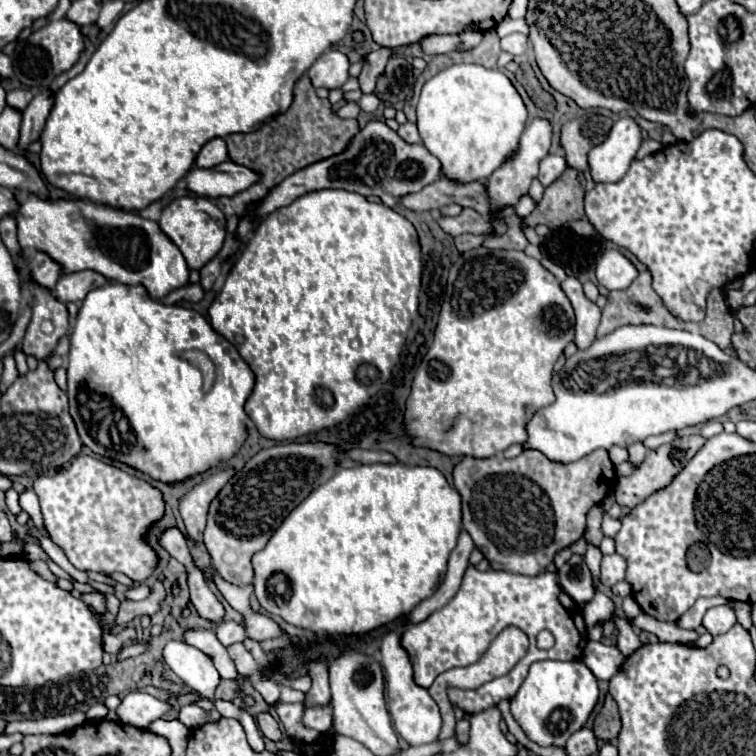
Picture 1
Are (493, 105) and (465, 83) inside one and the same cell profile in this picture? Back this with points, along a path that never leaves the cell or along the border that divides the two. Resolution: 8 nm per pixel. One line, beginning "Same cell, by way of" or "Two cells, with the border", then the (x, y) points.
Same cell, by way of (477, 98)

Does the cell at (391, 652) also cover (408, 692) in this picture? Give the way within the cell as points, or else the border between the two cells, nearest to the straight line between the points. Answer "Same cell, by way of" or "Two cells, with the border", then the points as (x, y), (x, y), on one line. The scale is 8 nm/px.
Same cell, by way of (397, 681)

